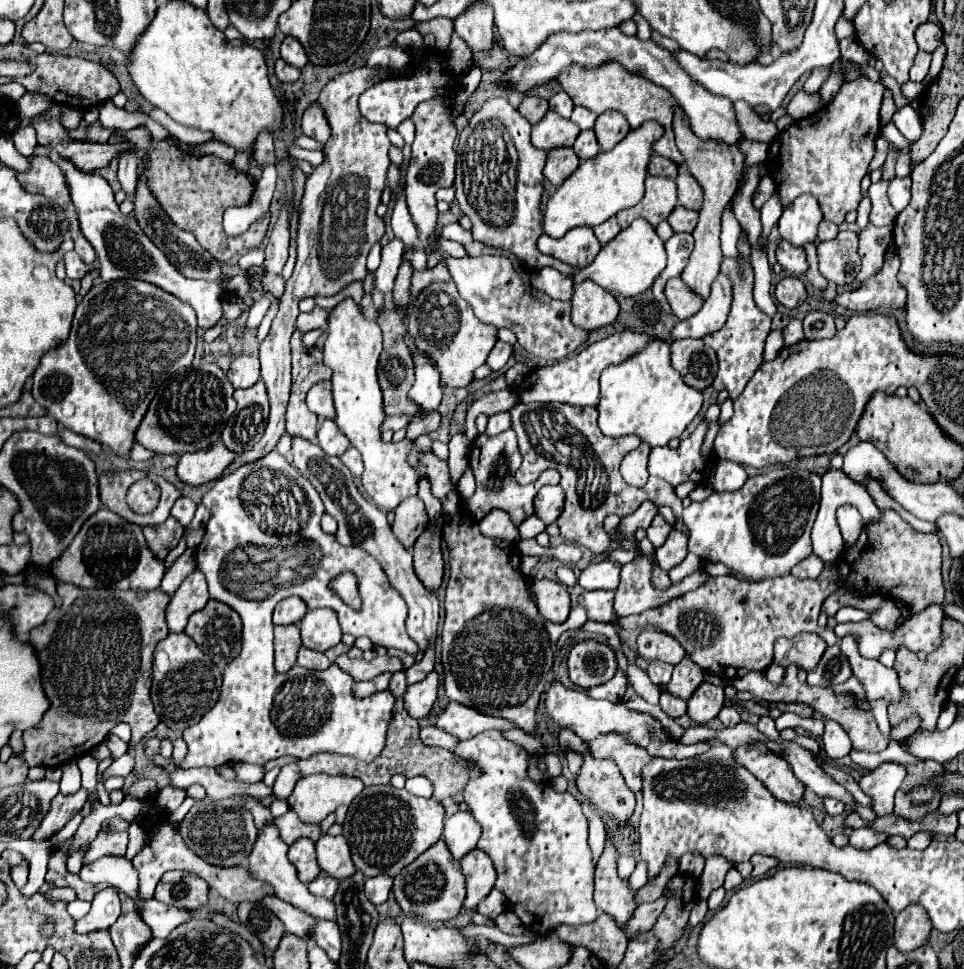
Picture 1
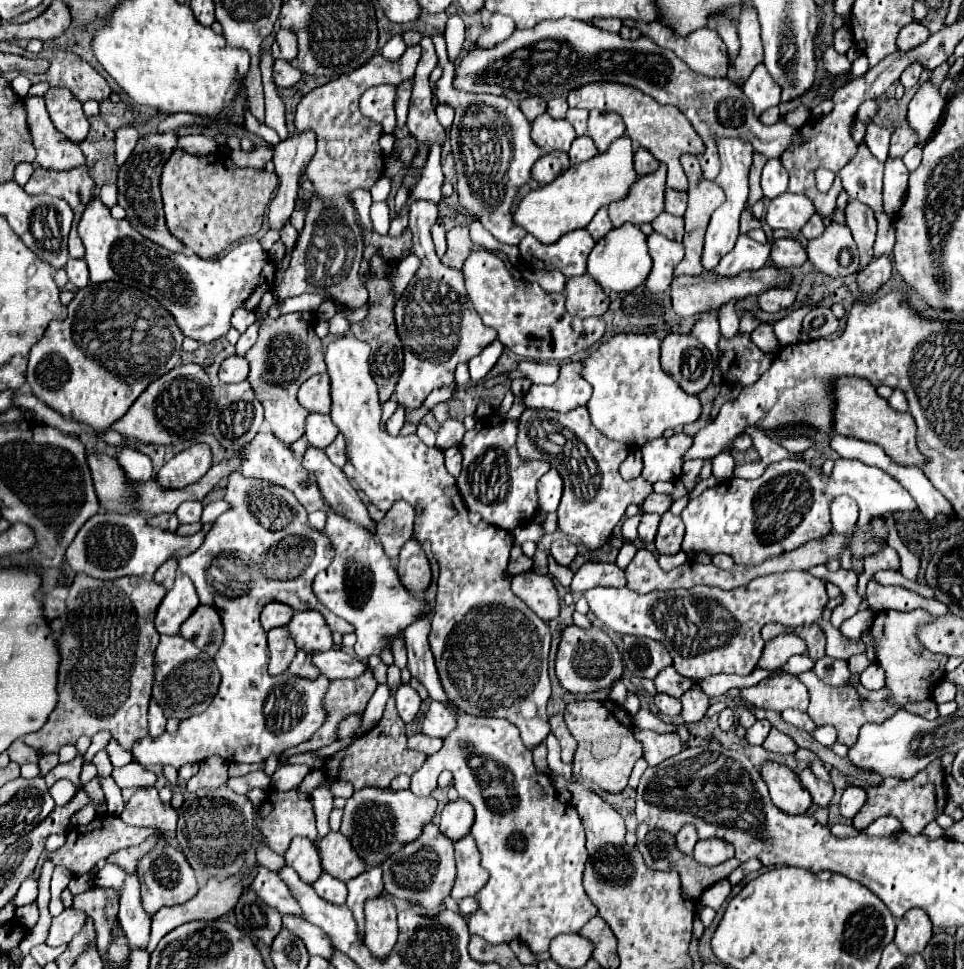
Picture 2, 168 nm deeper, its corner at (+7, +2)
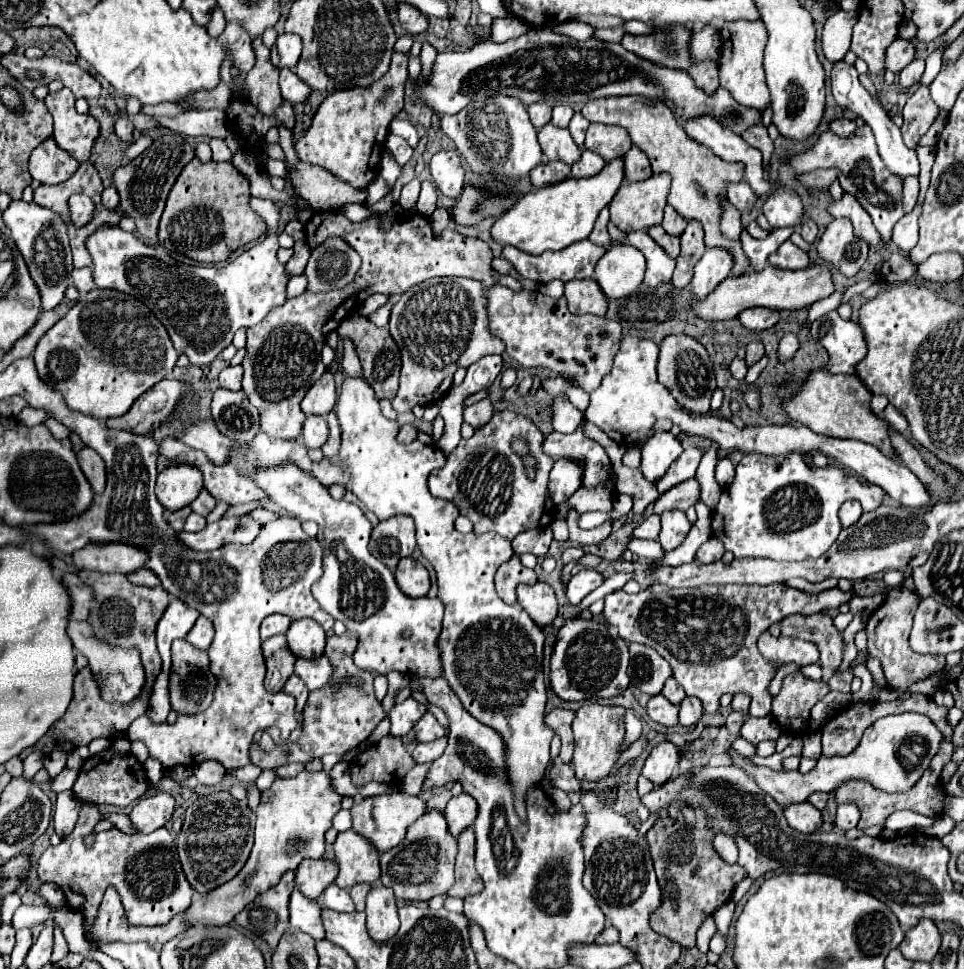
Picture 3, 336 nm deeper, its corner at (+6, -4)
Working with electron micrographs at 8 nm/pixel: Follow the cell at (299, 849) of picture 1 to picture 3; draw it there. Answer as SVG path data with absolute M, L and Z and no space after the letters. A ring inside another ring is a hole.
M304 859L296 869L296 889L308 899L318 899L322 891L336 879L338 865L328 859Z

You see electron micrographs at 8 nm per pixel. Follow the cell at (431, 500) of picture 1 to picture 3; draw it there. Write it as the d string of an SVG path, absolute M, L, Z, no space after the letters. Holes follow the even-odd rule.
M412 557L400 559L394 575L396 575L398 587L408 597L424 597L430 589L430 575L428 575L426 567Z

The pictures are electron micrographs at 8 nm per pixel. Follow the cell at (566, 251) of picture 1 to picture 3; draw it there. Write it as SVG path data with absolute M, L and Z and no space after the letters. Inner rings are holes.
M584 239L584 241L576 241L560 251L552 251L552 253L542 253L542 255L530 255L522 249L516 249L516 247L504 247L502 251L502 257L508 259L516 271L526 277L526 279L532 279L536 281L538 285L542 283L548 283L552 279L560 279L560 281L572 281L572 279L590 279L594 275L594 267L598 263L598 259L604 255L604 247L600 245L594 245L592 241Z

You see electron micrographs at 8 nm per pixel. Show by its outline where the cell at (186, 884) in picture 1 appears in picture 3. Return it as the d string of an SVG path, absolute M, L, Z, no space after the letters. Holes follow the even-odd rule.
M84 803L80 809L80 817L78 823L74 827L74 831L62 839L62 843L58 847L48 847L40 861L38 861L38 877L42 883L56 883L64 895L66 895L66 903L74 909L80 909L82 913L86 913L86 925L92 923L92 919L96 917L98 905L102 901L102 895L106 891L108 885L114 885L116 891L120 893L120 899L124 903L126 915L130 925L166 925L174 915L186 911L192 903L192 887L182 871L182 865L178 861L178 853L176 853L176 845L174 839L170 835L170 831L166 827L160 827L158 831L152 831L148 835L144 833L124 833L116 827L108 829L108 831L100 831L94 833L94 825L100 821L100 811L98 807L94 807L94 803ZM86 837L94 837L92 847L88 847L84 841Z

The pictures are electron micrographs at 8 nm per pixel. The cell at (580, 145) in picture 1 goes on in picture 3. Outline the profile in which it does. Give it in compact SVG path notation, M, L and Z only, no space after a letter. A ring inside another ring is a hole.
M584 149L580 161L576 161L576 163L572 165L572 177L576 177L576 179L578 179L578 177L592 177L592 175L596 175L604 165L606 165L606 161L604 161L600 155L596 155L594 151Z

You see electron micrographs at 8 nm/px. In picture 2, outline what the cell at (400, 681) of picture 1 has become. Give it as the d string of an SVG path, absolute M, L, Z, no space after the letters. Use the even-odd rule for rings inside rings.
M369 657L369 669L373 671L379 685L383 685L387 681L387 665L379 657Z

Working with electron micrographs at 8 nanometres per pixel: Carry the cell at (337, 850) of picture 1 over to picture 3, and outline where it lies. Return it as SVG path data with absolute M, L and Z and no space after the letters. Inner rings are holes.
M352 829L338 833L334 841L334 855L334 861L338 863L338 887L348 889L356 883L374 883L380 877L378 851Z

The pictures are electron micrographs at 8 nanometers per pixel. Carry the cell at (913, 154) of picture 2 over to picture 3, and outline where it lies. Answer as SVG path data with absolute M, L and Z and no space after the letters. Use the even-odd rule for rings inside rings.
M904 177L902 185L902 209L910 213L918 201L918 177Z

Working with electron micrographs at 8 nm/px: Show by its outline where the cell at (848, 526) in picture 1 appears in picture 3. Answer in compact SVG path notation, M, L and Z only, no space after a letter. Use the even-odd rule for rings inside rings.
M846 501L842 507L840 507L840 523L842 523L842 527L852 527L858 519L860 519L860 515L862 515L862 507L860 507L860 503L858 501Z

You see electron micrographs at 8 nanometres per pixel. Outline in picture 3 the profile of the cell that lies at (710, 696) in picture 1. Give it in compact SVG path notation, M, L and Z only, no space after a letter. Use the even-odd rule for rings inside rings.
M686 697L682 703L680 703L680 725L684 727L690 727L690 725L696 725L702 717L702 703L698 697Z

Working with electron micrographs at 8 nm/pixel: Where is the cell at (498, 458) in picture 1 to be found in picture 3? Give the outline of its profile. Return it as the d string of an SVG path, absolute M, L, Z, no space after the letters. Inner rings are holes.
M496 411L494 417L470 439L462 439L460 445L446 457L442 469L434 469L428 477L428 487L434 497L452 501L462 515L474 523L476 533L496 531L506 539L514 539L528 529L540 529L552 523L552 503L548 499L548 473L554 461L542 453L544 435L520 413ZM512 439L526 439L532 457L536 459L534 479L528 477L526 465L518 453L512 451Z

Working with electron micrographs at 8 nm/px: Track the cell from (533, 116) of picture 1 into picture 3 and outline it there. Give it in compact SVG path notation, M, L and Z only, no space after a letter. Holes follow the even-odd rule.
M534 103L528 107L528 115L530 115L530 121L536 129L542 129L546 123L550 123L550 115L552 113L552 107L546 105L546 103Z

